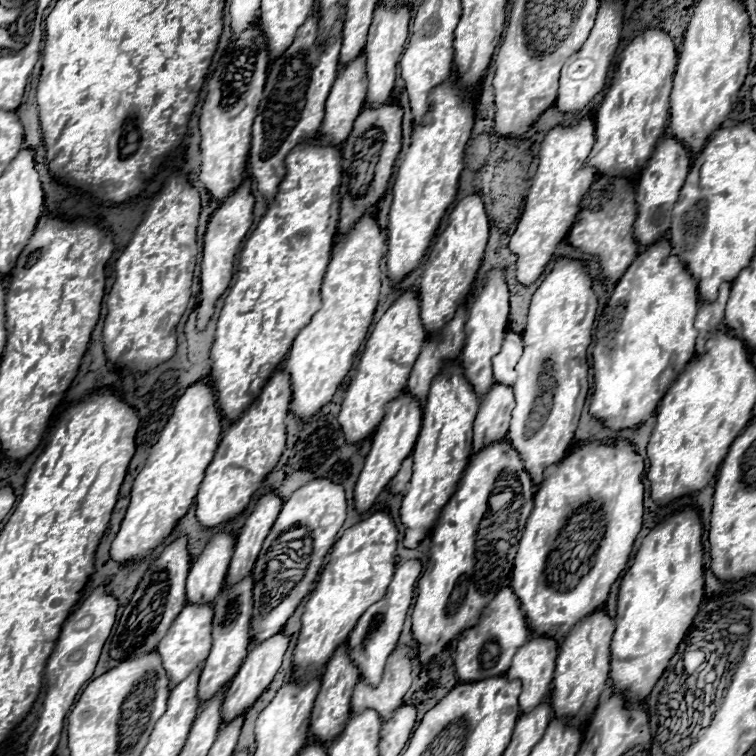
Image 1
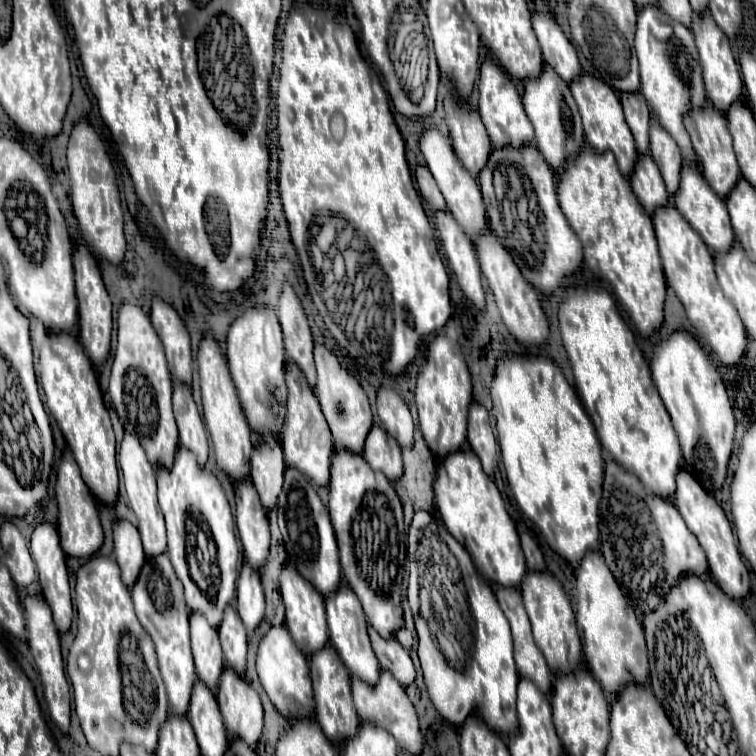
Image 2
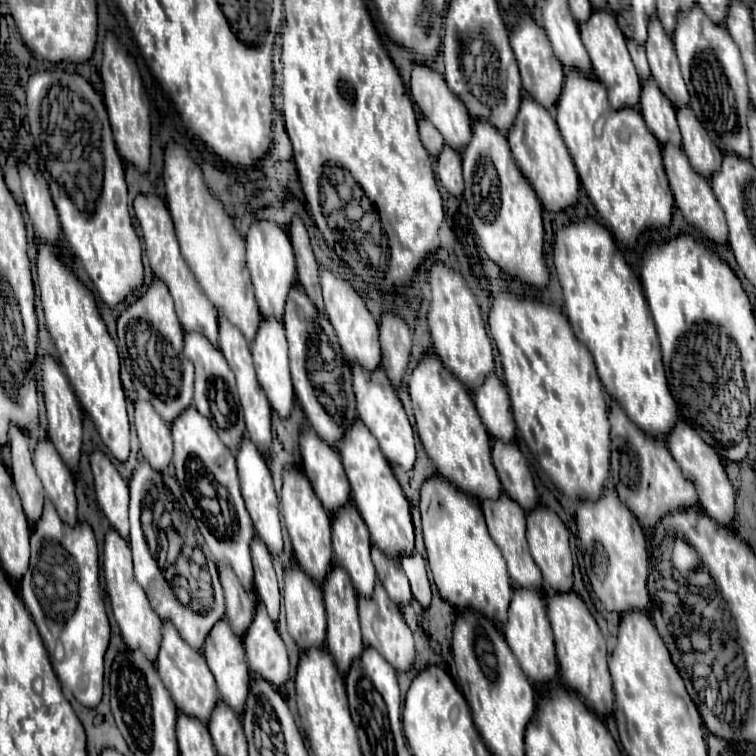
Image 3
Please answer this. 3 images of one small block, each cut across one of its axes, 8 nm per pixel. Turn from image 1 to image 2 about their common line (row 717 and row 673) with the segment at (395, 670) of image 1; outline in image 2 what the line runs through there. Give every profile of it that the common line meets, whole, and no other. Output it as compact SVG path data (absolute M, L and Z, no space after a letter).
M382 670L376 684L368 684L368 682L352 676L352 696L354 696L356 712L358 712L358 716L362 720L380 724L382 728L386 728L396 738L396 742L404 750L408 750L412 754L420 754L420 750L422 750L422 734L420 734L420 726L418 726L416 708L410 702L410 698L408 698L406 690L402 688L402 684L398 684L398 680L390 672Z

